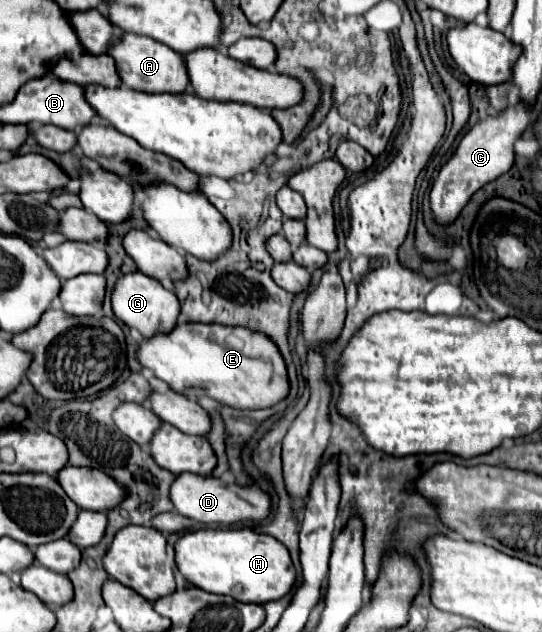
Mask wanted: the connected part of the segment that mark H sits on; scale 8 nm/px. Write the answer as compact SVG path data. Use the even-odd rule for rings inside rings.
M198 529L186 531L174 549L176 571L208 593L236 597L244 603L268 603L290 593L296 581L288 549L266 533L244 529Z

